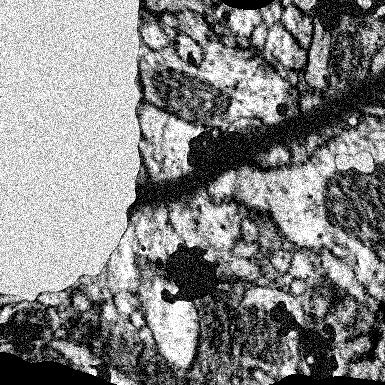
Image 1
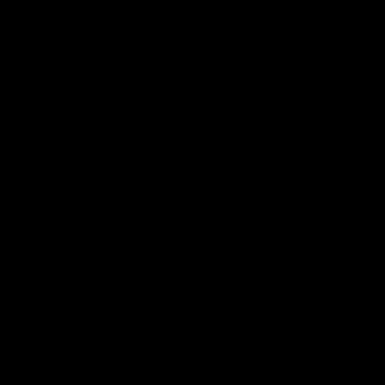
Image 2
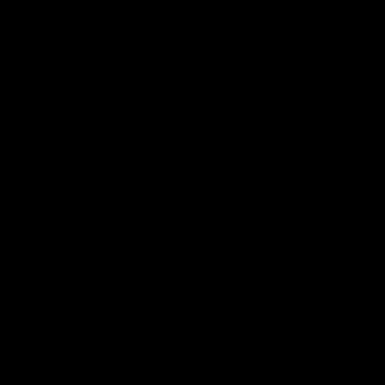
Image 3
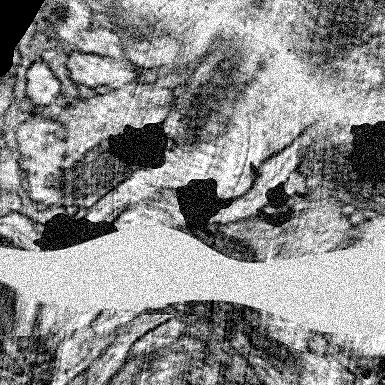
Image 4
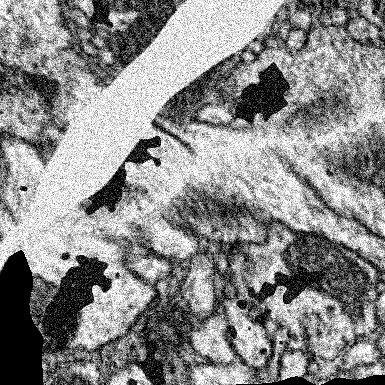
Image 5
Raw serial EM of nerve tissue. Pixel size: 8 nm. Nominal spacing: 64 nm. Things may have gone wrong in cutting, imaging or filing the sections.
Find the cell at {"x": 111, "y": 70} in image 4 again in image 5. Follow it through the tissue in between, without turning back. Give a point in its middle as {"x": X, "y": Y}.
{"x": 252, "y": 341}

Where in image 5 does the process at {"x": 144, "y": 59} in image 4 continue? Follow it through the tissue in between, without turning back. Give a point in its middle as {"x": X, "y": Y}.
{"x": 200, "y": 275}

